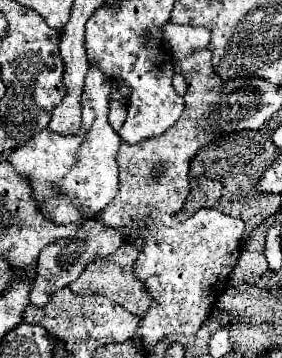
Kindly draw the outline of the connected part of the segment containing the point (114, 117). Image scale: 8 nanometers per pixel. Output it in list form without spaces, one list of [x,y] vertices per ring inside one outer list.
[[[111,101],[111,107],[109,107],[109,123],[111,123],[111,127],[115,131],[119,131],[117,125],[123,125],[125,115],[127,115],[127,109],[125,107],[117,107],[117,101]]]

